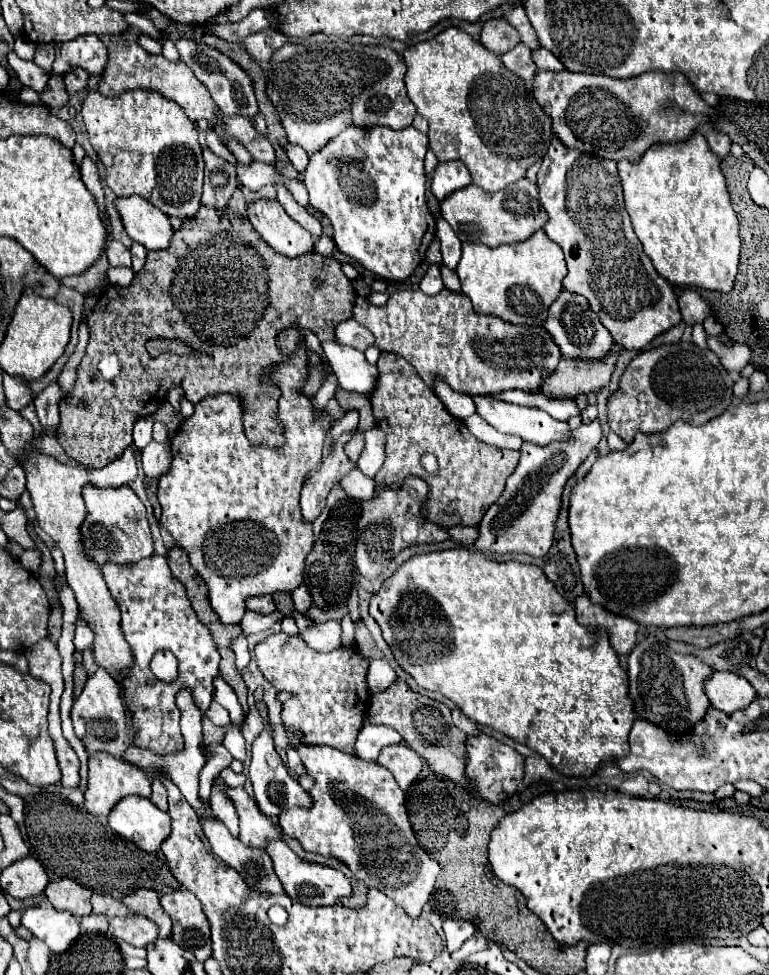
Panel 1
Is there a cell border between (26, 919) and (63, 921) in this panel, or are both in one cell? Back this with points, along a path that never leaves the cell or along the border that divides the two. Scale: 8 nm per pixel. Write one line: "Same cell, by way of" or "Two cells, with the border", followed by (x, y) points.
Same cell, by way of (45, 922)

